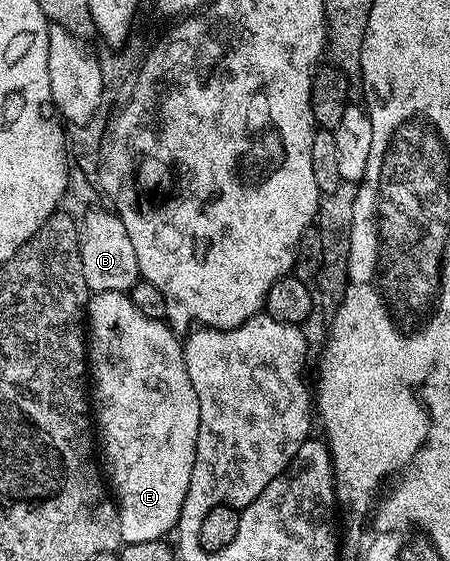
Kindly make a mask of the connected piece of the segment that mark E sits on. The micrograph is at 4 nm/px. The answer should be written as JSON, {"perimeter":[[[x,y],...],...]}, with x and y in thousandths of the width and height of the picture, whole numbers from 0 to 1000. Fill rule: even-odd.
{"perimeter":[[[213,520],[193,540],[193,645],[193,660],[202,668],[202,745],[211,754],[211,781],[220,790],[222,815],[227,809],[242,829],[238,852],[260,897],[260,943],[269,948],[271,968],[360,964],[387,950],[387,938],[398,927],[409,884],[416,882],[416,863],[424,863],[424,834],[433,827],[433,799],[442,777],[442,713],[433,706],[433,692],[424,692],[424,670],[416,670],[404,604],[360,569],[318,563],[318,556],[309,556],[309,549],[291,542],[284,522]]]}

